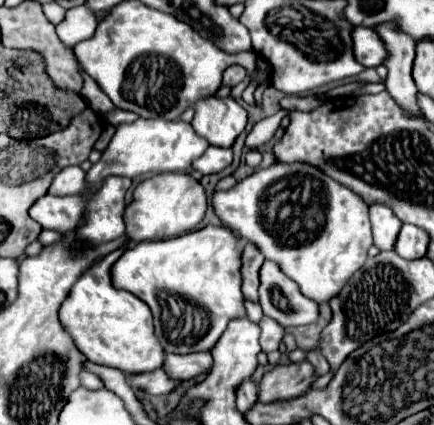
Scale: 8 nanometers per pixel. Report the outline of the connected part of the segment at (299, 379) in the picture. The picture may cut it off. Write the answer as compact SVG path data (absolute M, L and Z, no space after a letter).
M304 360L298 364L276 366L264 374L260 382L258 400L260 402L274 402L286 398L298 398L308 392L314 380L314 366Z

